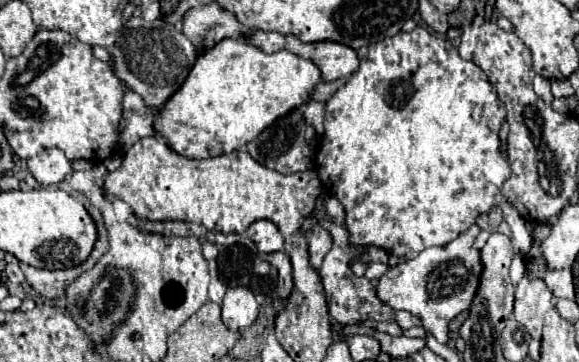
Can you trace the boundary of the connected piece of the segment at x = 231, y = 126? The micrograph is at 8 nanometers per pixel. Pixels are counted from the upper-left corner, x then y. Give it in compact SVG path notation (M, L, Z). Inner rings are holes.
M226 38L208 52L198 56L184 84L158 110L158 116L154 120L154 130L178 154L186 156L190 152L192 158L220 156L248 144L262 132L262 128L270 126L278 116L284 116L286 112L298 108L302 102L310 100L310 92L318 82L320 82L320 72L310 60L302 60L300 56L294 56L288 50L264 54L262 50L246 44L244 40Z

